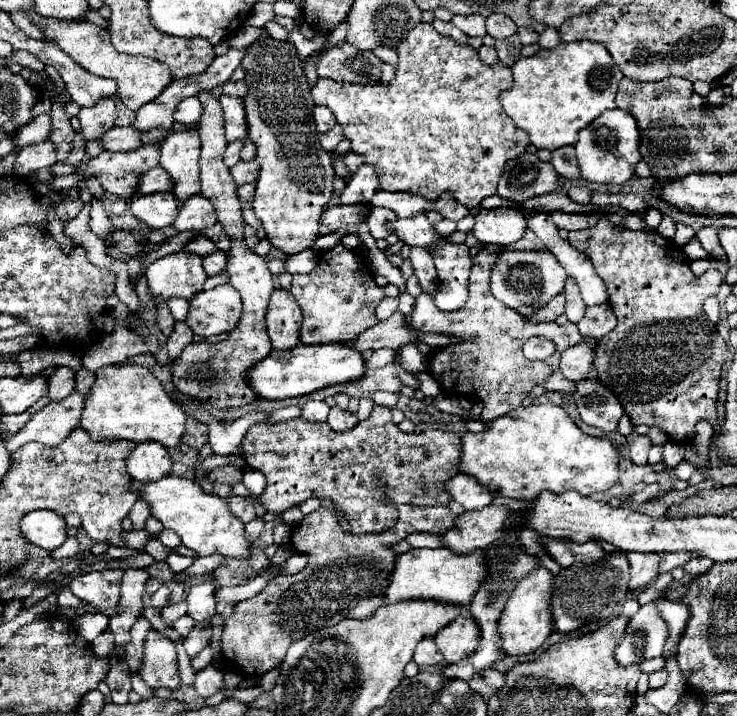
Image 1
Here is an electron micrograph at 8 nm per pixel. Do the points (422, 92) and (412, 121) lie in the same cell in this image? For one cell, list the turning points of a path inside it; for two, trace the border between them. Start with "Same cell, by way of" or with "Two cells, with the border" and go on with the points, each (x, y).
Same cell, by way of (417, 107)

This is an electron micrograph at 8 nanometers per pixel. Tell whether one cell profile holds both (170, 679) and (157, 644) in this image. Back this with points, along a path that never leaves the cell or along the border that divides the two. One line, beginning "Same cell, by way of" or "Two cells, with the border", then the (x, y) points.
Same cell, by way of (159, 663)

